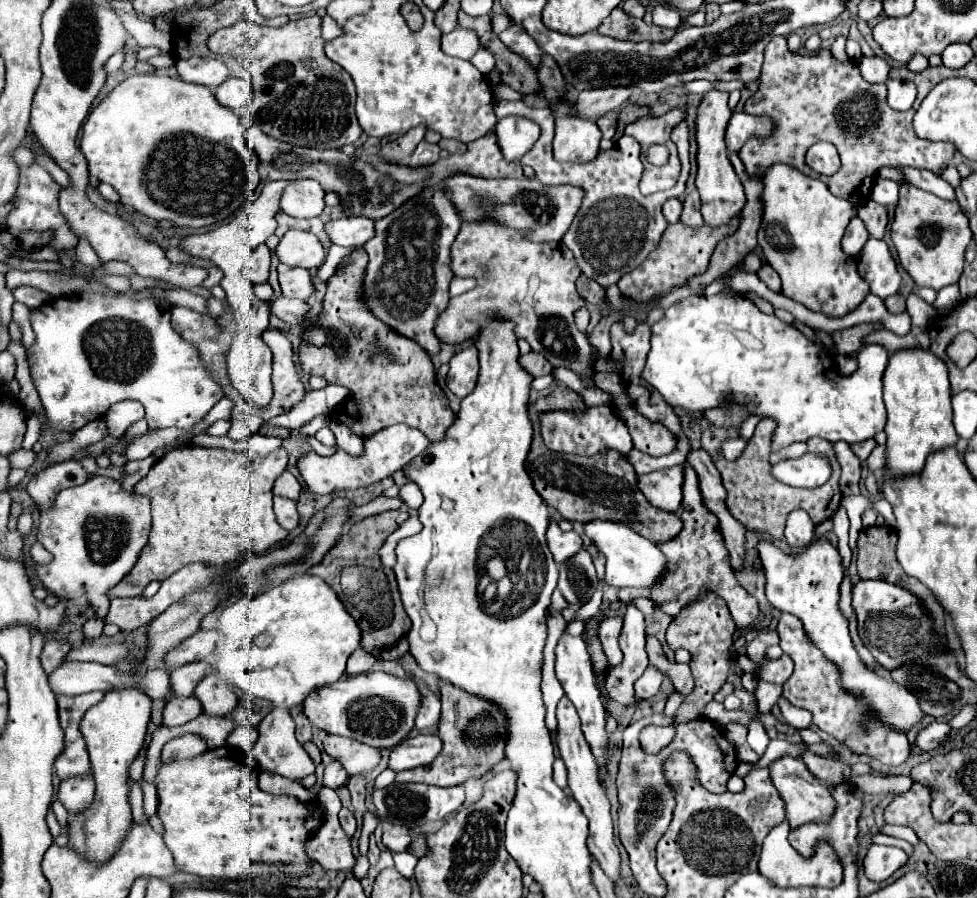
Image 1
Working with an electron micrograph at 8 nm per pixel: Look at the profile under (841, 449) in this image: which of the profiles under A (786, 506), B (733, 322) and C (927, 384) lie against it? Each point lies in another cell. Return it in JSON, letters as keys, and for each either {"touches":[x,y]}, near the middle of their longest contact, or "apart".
{"A":{"touches":[839,470]},"B":{"touches":[843,440]},"C":"apart"}

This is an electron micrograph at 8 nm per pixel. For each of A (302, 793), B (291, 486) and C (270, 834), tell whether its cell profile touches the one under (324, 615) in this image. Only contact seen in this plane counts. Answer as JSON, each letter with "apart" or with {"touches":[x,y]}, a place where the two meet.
{"A":{"touches":[279,775]},"B":"apart","C":{"touches":[255,760]}}

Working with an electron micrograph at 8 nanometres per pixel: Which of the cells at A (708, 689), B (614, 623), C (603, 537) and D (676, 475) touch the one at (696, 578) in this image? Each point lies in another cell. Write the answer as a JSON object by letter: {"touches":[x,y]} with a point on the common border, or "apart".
{"A":{"touches":[718,597]},"B":"apart","C":{"touches":[665,567]},"D":{"touches":[681,489]}}

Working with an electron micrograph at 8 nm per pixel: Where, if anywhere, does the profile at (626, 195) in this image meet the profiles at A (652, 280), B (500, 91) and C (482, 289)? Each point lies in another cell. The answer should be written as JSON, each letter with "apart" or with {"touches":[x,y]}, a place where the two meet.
{"A":{"touches":[647,257]},"B":{"touches":[508,99]},"C":{"touches":[572,255]}}

